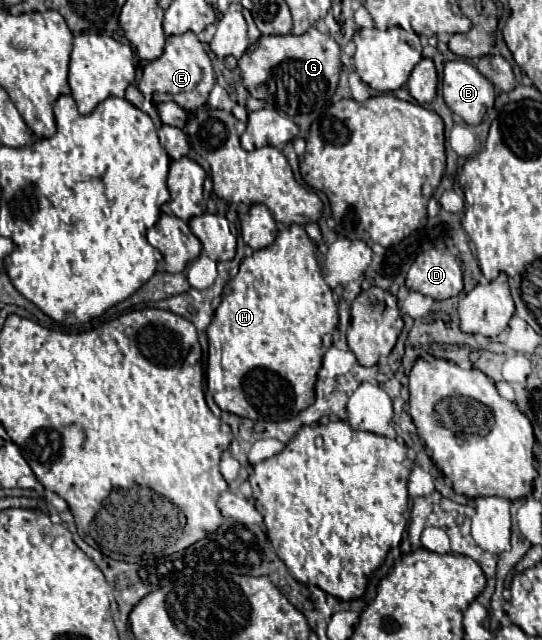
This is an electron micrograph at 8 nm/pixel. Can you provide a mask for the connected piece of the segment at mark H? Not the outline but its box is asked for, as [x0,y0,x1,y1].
[206,224,337,422]

